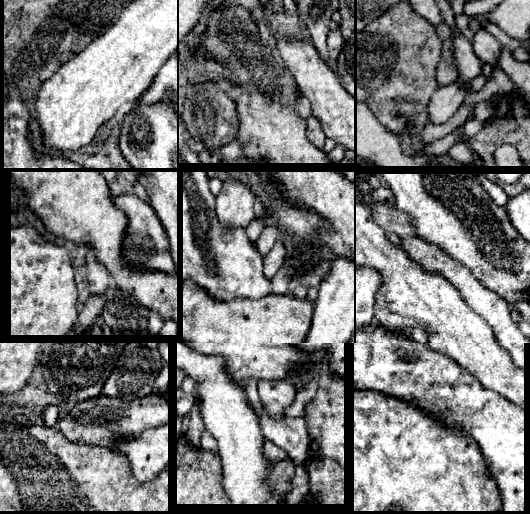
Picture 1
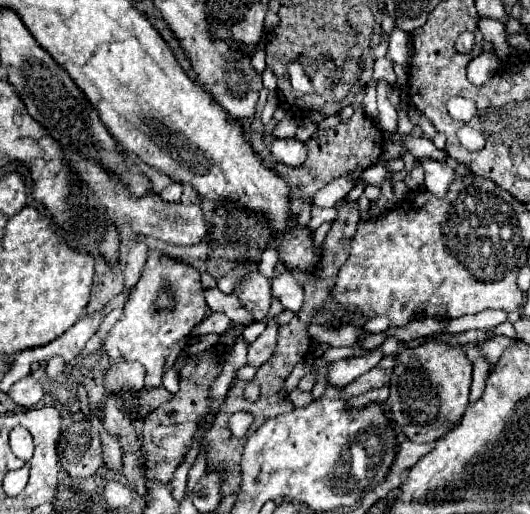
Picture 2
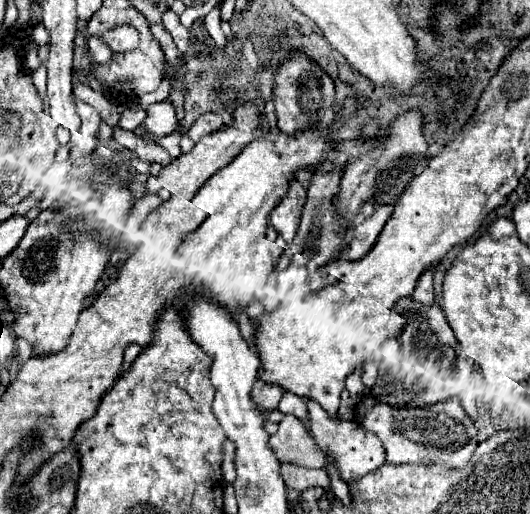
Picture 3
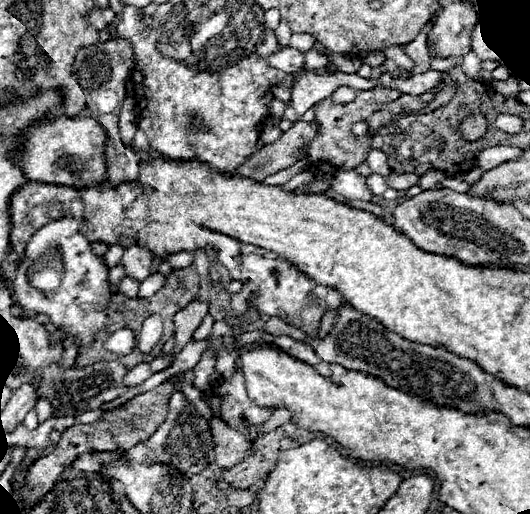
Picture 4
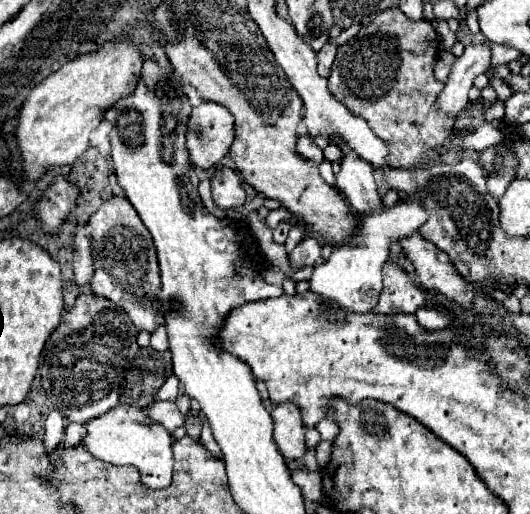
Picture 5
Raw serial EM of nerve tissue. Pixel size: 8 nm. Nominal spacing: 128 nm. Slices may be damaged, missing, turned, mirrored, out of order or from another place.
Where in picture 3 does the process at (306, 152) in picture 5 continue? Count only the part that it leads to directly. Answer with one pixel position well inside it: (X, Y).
(209, 123)

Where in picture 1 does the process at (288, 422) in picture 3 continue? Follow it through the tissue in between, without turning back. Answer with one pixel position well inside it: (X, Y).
(291, 436)

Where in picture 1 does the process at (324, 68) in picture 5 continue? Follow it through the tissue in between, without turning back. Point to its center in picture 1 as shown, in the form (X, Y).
(334, 41)

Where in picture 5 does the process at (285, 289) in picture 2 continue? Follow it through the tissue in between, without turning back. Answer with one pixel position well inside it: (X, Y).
(197, 256)

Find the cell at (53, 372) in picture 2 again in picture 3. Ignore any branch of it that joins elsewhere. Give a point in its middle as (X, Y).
(436, 348)

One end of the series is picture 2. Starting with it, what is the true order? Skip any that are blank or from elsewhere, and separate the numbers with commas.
2, 4, 3, 1, 5

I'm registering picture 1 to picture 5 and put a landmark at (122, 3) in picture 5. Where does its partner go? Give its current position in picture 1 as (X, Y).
(125, 0)

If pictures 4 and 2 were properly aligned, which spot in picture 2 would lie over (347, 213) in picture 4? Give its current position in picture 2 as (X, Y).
(265, 158)

